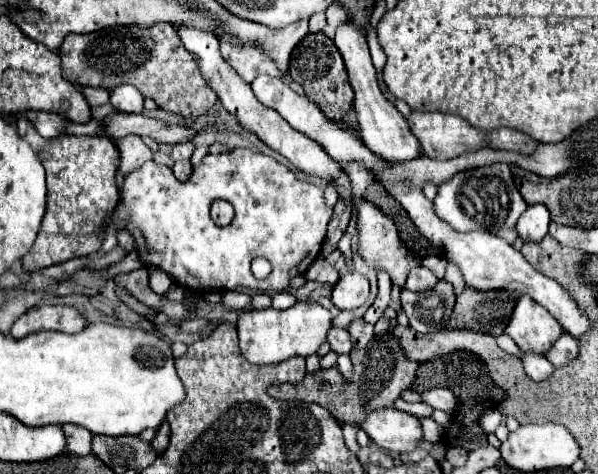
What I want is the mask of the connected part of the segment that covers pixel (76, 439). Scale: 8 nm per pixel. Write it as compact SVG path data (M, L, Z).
M65 423L61 425L63 427L63 433L65 433L65 439L67 439L67 449L75 455L89 455L91 453L91 431L87 431L85 427L79 427L79 425L71 425L71 423Z

